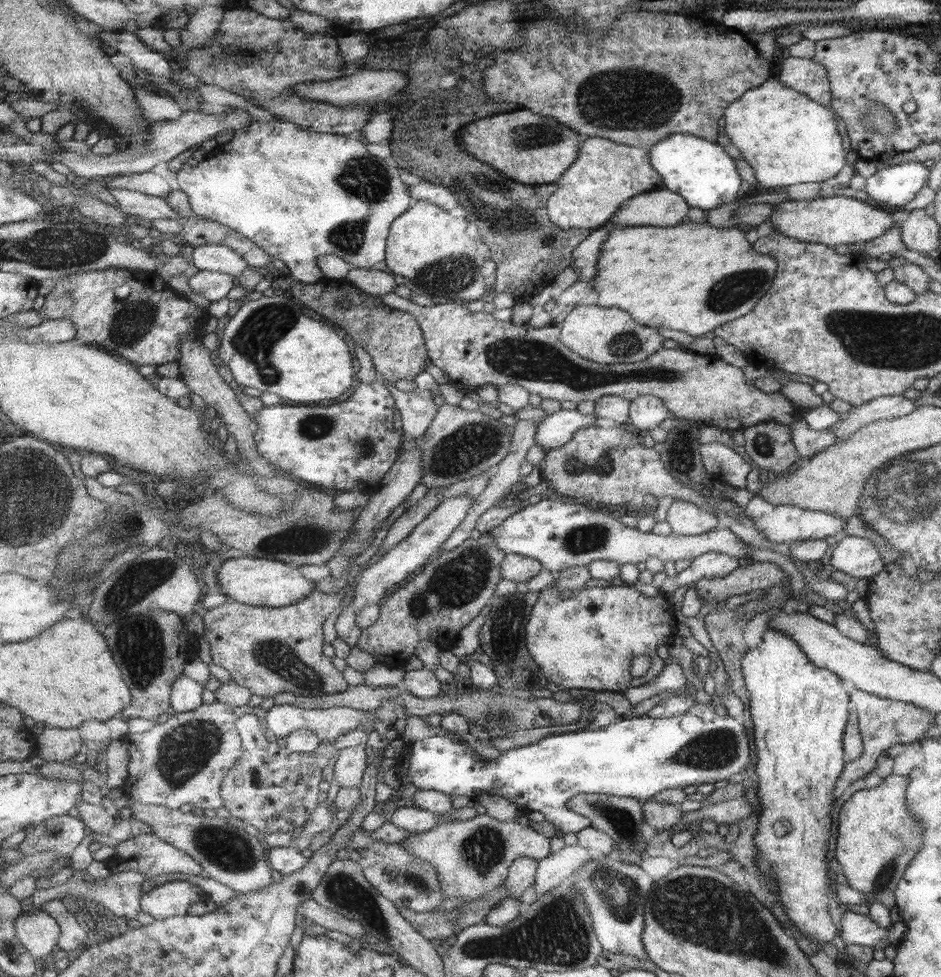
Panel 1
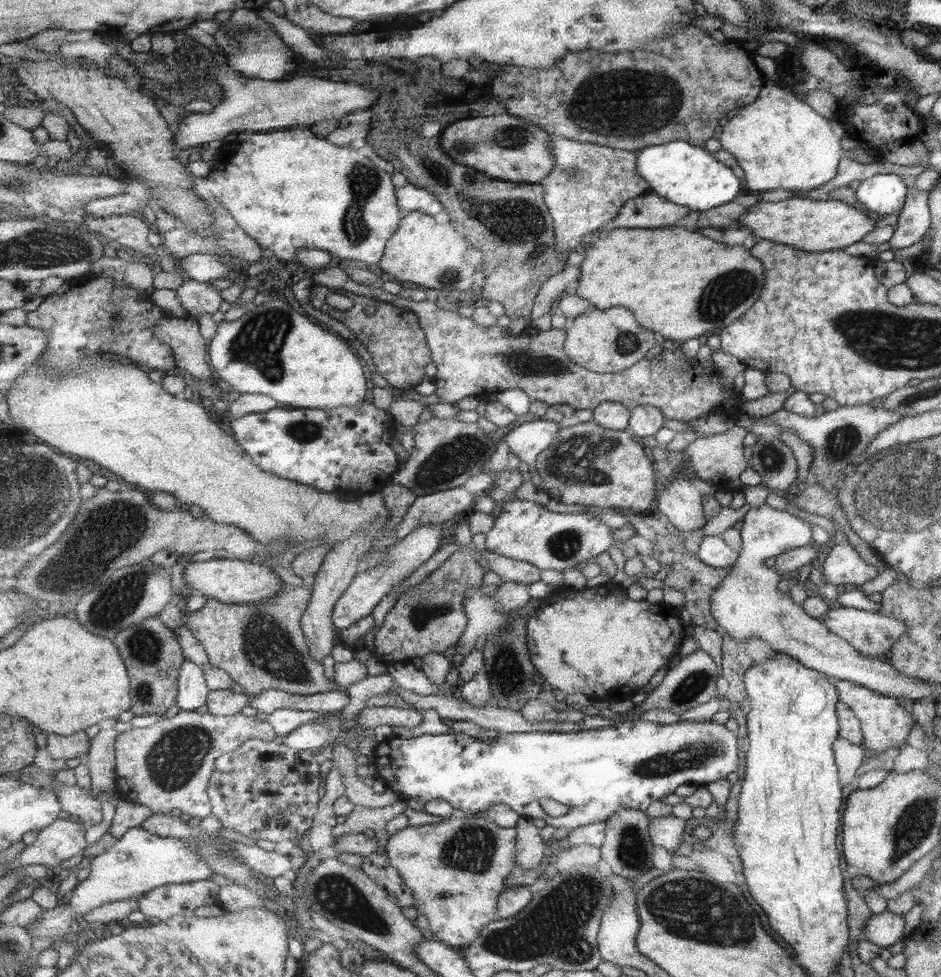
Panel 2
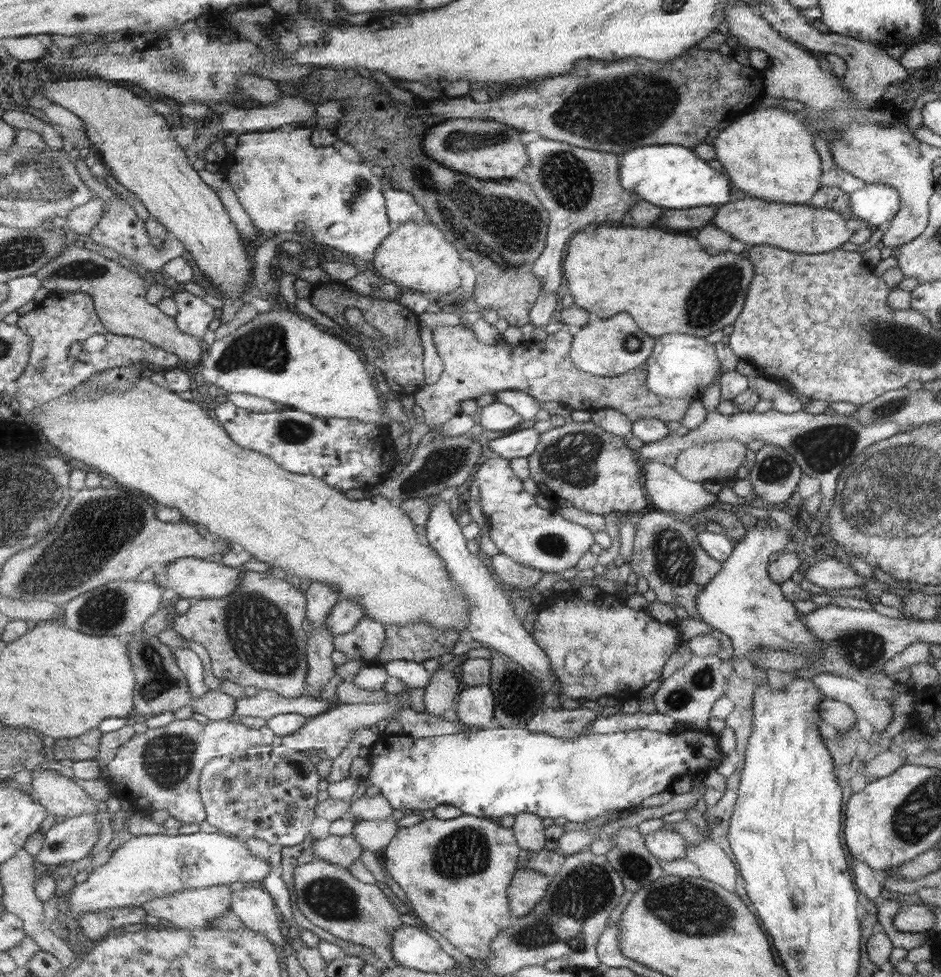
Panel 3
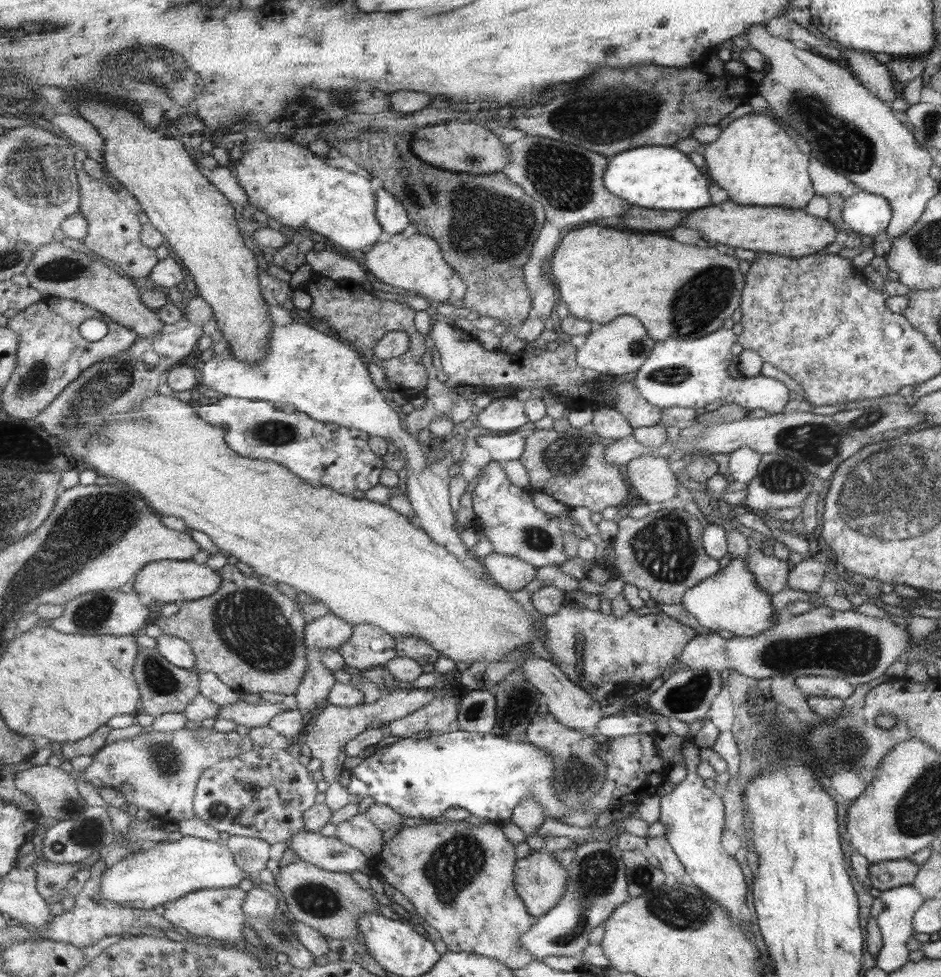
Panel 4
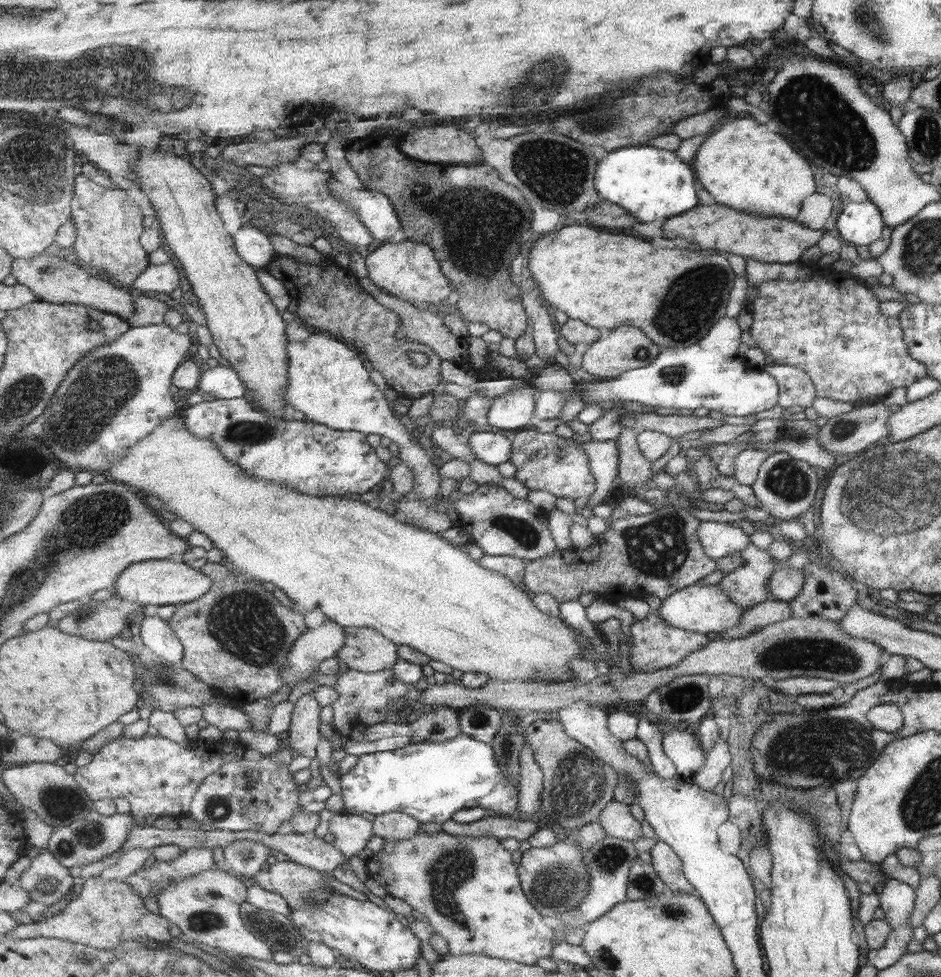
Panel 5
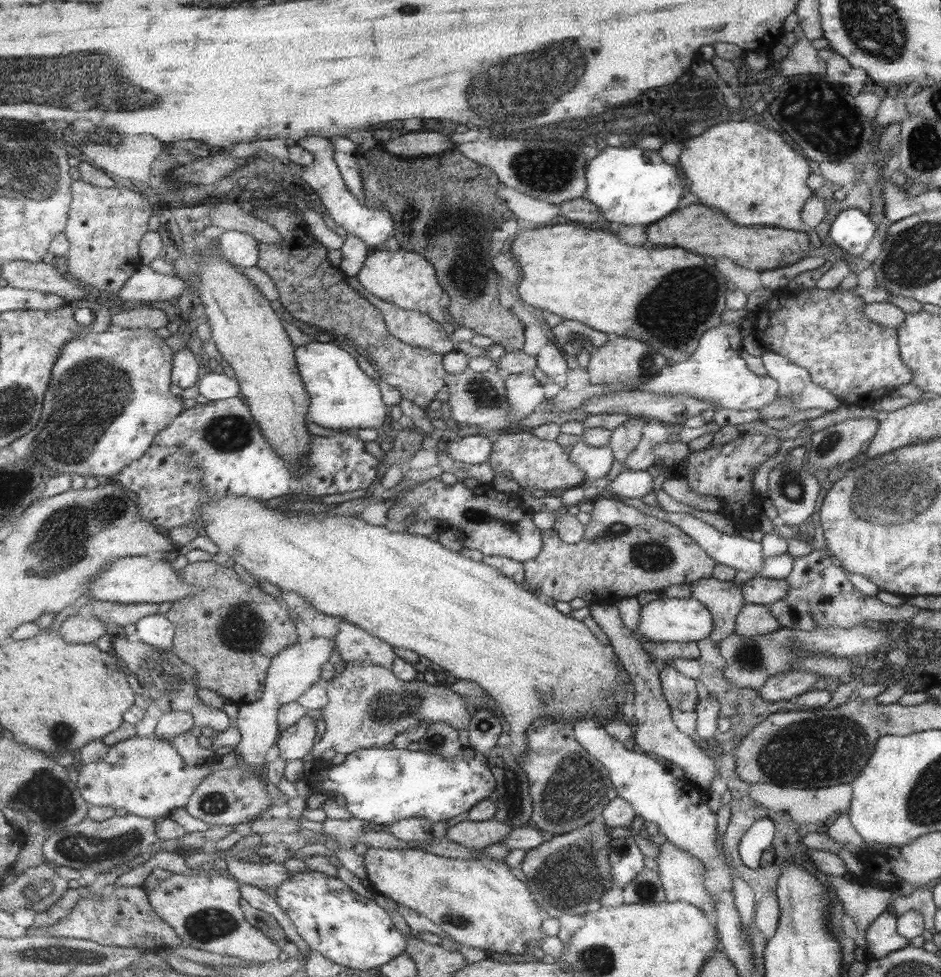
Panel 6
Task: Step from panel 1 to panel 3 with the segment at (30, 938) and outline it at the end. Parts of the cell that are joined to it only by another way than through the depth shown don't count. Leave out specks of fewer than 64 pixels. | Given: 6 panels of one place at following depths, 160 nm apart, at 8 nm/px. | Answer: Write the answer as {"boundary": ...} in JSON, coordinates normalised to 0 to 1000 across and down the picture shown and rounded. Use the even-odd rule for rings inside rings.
{"boundary":[[[210,851],[185,856],[173,854],[137,856],[130,865],[121,868],[120,875],[112,884],[103,884],[100,892],[95,892],[94,900],[84,905],[79,910],[77,917],[73,918],[72,929],[82,942],[91,933],[103,933],[124,928],[152,928],[160,921],[184,917],[187,913],[200,909],[222,909],[243,906],[248,903],[275,903],[289,890],[292,889],[286,885],[286,882],[277,880],[276,874],[268,873],[255,858],[240,856],[240,854]]]}

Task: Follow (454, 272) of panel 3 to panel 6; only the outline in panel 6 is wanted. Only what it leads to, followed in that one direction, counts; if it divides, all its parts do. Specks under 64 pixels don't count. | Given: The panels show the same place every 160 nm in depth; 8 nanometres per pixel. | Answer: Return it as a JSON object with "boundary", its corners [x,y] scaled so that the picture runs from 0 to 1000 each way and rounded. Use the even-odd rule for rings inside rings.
{"boundary":[[[407,253],[402,254],[391,263],[389,271],[379,284],[394,301],[411,309],[417,309],[430,317],[456,321],[467,331],[473,327],[473,321],[467,313],[467,307],[471,305],[471,294],[464,277],[448,260],[437,256],[411,257]]]}

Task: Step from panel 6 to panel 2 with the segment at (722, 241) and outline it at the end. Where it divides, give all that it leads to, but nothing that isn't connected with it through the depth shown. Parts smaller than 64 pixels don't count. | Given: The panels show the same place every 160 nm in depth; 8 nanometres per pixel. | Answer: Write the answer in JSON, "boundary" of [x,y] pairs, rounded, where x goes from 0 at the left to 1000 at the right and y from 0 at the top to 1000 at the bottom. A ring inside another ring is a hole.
{"boundary":[[[842,202],[826,207],[807,206],[798,210],[783,225],[796,234],[801,246],[813,246],[861,258],[898,255],[920,243],[930,231],[929,226],[913,218],[906,211],[887,204],[866,205]]]}

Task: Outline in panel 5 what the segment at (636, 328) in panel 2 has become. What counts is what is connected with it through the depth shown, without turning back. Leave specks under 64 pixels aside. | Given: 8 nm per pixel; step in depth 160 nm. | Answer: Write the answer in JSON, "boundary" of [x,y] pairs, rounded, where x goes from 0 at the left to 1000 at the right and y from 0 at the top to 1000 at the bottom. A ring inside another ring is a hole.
{"boundary":[[[658,334],[658,336],[649,338],[643,345],[638,343],[626,353],[618,364],[616,383],[622,388],[629,388],[629,386],[638,389],[651,388],[667,379],[688,375],[696,368],[701,357],[692,348],[688,348],[682,339],[679,340],[673,334]],[[679,358],[685,358],[685,364]]]}

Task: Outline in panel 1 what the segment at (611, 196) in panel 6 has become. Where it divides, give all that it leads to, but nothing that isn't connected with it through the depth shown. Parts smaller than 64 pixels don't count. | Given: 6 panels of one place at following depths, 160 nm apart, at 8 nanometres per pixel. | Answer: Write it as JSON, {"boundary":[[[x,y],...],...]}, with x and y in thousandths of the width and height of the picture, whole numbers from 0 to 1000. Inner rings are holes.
{"boundary":[[[717,137],[689,153],[692,171],[705,183],[706,192],[721,199],[734,213],[751,216],[766,209],[781,207],[785,197],[785,178],[779,164],[768,156],[766,149],[756,147],[738,138]]]}

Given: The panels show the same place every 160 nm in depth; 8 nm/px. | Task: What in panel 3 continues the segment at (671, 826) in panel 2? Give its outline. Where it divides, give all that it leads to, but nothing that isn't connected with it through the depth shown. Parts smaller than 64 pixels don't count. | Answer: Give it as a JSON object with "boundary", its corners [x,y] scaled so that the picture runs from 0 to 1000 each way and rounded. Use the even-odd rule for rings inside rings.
{"boundary":[[[704,847],[687,854],[683,859],[688,872],[699,881],[713,882],[728,877],[730,863],[716,851]]]}

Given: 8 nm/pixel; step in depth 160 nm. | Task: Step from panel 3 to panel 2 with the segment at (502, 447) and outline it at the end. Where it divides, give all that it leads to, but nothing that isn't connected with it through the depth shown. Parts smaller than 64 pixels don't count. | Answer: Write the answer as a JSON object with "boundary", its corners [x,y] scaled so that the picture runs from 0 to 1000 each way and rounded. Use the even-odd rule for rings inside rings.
{"boundary":[[[573,428],[552,435],[535,448],[542,463],[550,467],[552,472],[560,475],[560,483],[564,486],[563,492],[572,502],[575,502],[575,489],[571,487],[571,481],[569,481],[569,470],[576,461],[583,456],[586,451],[589,451],[593,440],[592,432]]]}

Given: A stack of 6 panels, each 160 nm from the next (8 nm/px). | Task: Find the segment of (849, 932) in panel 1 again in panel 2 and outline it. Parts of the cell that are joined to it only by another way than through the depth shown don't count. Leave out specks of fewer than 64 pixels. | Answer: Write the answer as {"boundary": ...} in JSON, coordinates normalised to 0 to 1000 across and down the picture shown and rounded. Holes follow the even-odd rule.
{"boundary":[[[940,931],[923,939],[918,950],[918,961],[936,970],[942,970],[955,962],[959,952],[960,937]]]}

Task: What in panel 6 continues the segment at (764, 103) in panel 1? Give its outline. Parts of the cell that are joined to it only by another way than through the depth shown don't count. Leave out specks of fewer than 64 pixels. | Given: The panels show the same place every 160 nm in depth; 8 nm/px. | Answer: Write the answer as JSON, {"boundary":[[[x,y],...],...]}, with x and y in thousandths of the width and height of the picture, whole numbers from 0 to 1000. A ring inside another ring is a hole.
{"boundary":[[[792,123],[790,125],[766,125],[762,129],[751,131],[743,139],[726,143],[724,147],[719,169],[732,188],[732,197],[741,202],[743,209],[761,213],[770,220],[773,225],[781,227],[783,232],[813,231],[858,237],[851,225],[851,216],[858,203],[863,200],[862,194],[855,188],[855,183],[860,180],[860,170],[858,170],[858,164],[847,160],[832,145],[828,137],[824,137],[821,133],[813,133],[807,127],[792,125]]]}

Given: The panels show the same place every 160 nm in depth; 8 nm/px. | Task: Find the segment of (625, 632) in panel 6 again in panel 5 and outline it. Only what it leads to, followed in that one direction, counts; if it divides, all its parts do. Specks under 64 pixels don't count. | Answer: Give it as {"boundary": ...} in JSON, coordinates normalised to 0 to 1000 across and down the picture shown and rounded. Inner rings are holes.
{"boundary":[[[695,735],[694,741],[702,749],[702,764],[708,774],[713,777],[719,796],[733,798],[747,784],[747,768],[742,758],[723,744]]]}

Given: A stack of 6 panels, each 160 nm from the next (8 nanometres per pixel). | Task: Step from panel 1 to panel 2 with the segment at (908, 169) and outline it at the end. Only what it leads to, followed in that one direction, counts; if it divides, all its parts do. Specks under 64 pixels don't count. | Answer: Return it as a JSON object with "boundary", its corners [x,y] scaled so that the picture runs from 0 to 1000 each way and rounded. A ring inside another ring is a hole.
{"boundary":[[[934,178],[914,185],[908,198],[917,215],[943,221],[960,213],[964,197],[966,194],[957,181],[951,178]]]}

